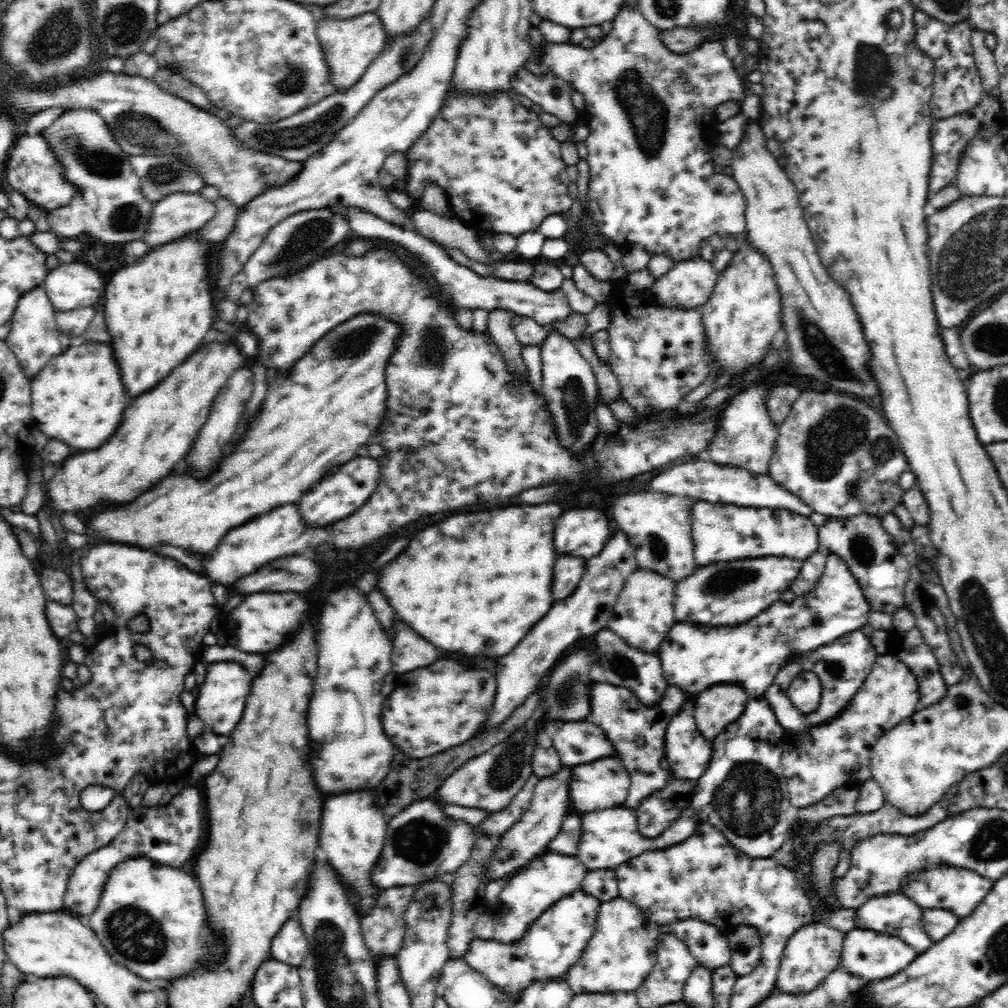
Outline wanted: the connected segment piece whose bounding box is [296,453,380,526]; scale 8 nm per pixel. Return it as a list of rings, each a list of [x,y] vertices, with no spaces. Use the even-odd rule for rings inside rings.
[[[359,453],[357,457],[340,465],[332,474],[324,475],[317,484],[296,504],[304,521],[312,526],[336,524],[346,515],[360,508],[376,490],[380,465],[378,460]]]

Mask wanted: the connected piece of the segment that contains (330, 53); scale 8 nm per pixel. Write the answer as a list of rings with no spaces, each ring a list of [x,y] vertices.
[[[376,11],[364,12],[358,16],[350,16],[350,18],[320,18],[317,24],[317,37],[324,49],[326,61],[330,65],[330,77],[333,84],[337,87],[337,93],[341,89],[352,86],[354,81],[360,78],[360,75],[365,71],[365,68],[378,56],[378,53],[383,49],[385,40],[387,39],[386,30],[382,20]]]

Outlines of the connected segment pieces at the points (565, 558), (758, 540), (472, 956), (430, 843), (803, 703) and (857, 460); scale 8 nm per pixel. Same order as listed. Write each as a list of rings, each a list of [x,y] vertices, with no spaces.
[[[562,553],[558,556],[556,568],[554,568],[554,596],[560,600],[570,596],[585,574],[587,560],[570,553]]]
[[[697,500],[691,509],[691,532],[697,567],[722,560],[726,562],[770,555],[806,560],[821,550],[817,527],[809,517],[786,509],[754,508]]]
[[[576,890],[568,898],[562,898],[556,902],[545,914],[531,927],[527,936],[516,945],[504,945],[491,940],[475,939],[468,947],[462,960],[468,966],[484,976],[491,984],[500,988],[506,993],[520,993],[524,988],[528,988],[534,980],[546,980],[546,978],[565,977],[572,965],[576,964],[580,957],[584,955],[589,941],[597,926],[597,916],[601,903],[589,894],[584,894],[581,890]]]
[[[433,798],[414,800],[390,819],[382,852],[370,873],[369,884],[373,888],[383,891],[392,887],[416,885],[442,875],[449,877],[468,860],[477,826],[445,818],[441,808]]]
[[[813,672],[798,674],[790,683],[787,691],[796,709],[802,713],[814,712],[818,708],[818,704],[820,704],[820,681]]]
[[[838,391],[803,392],[792,404],[790,414],[779,427],[775,444],[768,474],[802,498],[813,512],[828,518],[860,513],[882,517],[894,513],[898,506],[903,506],[905,491],[900,485],[900,476],[911,471],[911,467],[897,435],[874,402]]]

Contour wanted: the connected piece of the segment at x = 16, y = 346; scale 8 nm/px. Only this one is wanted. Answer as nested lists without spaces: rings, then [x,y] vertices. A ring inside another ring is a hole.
[[[42,286],[27,290],[22,294],[13,311],[10,330],[3,341],[15,354],[25,378],[31,381],[48,364],[49,360],[62,354],[64,350],[68,350],[70,340],[73,338],[63,333],[58,327],[57,310],[53,307]]]

